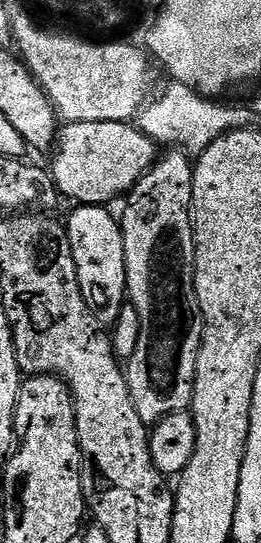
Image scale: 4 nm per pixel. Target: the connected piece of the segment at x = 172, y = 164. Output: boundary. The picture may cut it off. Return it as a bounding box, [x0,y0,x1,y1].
[119,150,201,426]

